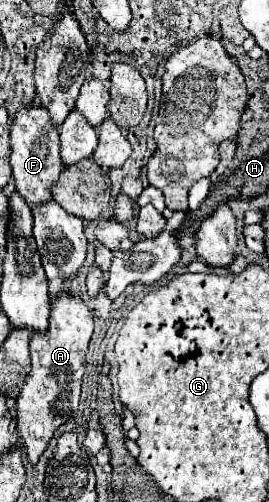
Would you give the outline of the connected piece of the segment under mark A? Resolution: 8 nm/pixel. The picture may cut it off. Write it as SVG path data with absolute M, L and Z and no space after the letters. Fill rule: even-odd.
M62 291L60 297L52 299L48 333L44 337L36 337L34 333L30 339L32 371L22 387L20 397L16 399L16 429L22 439L26 459L34 467L38 465L38 459L46 451L56 429L70 421L78 411L80 385L86 365L84 357L92 329L92 313L84 301Z

